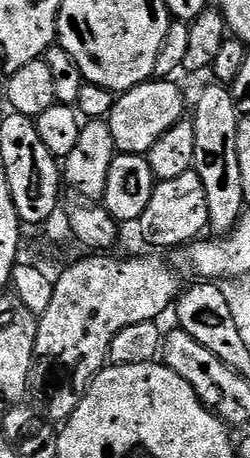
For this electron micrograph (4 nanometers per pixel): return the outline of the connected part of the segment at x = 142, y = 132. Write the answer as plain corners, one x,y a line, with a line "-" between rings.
148,79
137,87
118,94
114,107
111,108
109,124
113,143
121,153
145,155
172,127
184,120
183,93
171,79

